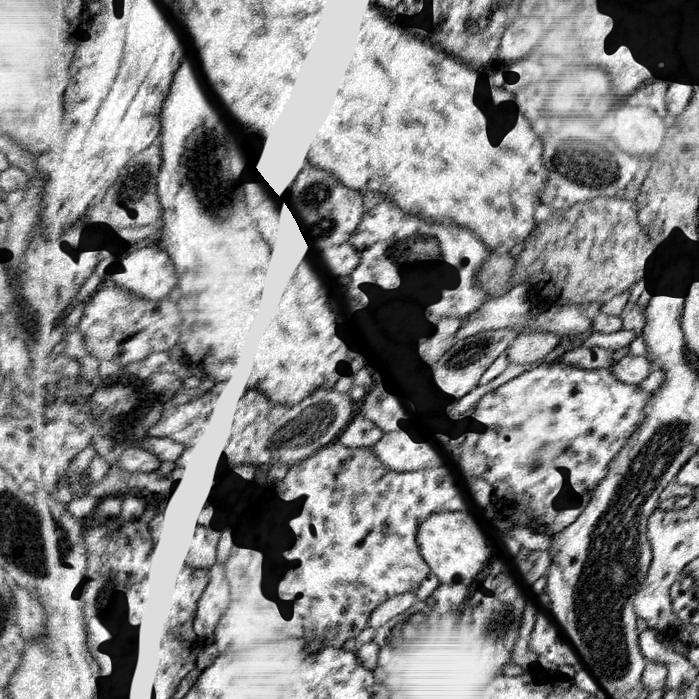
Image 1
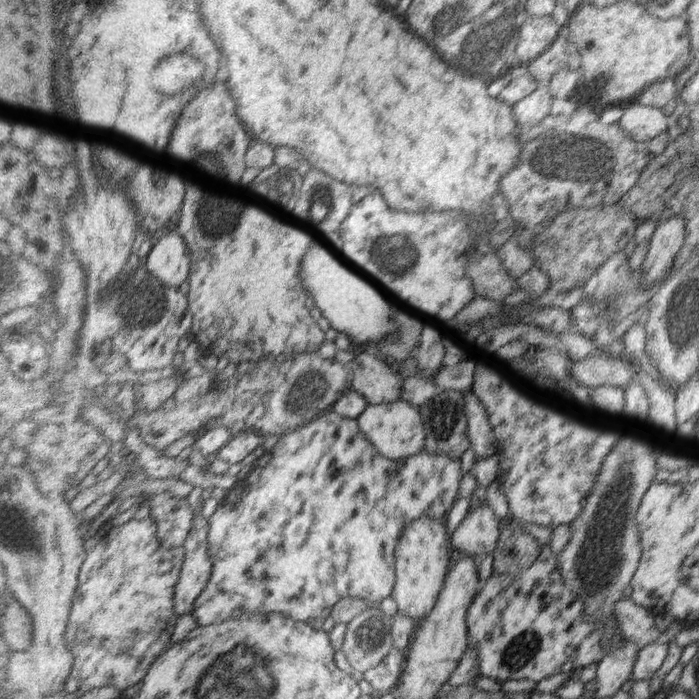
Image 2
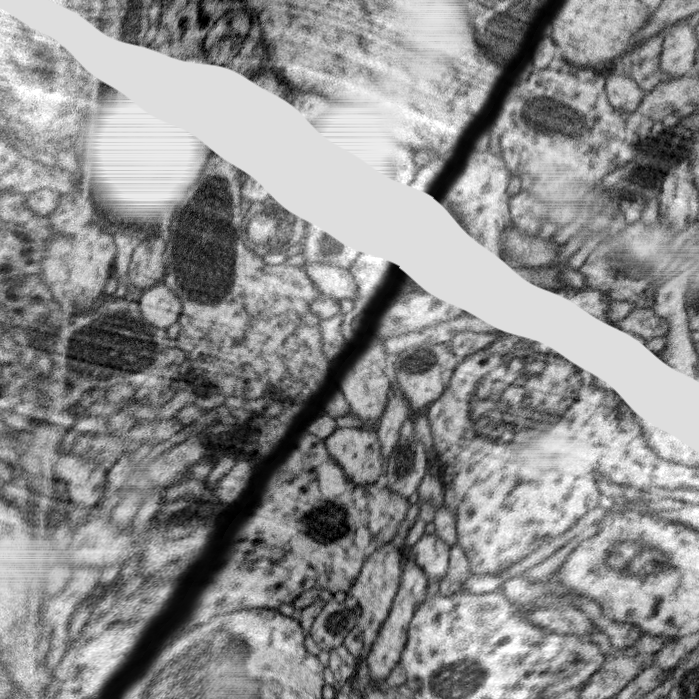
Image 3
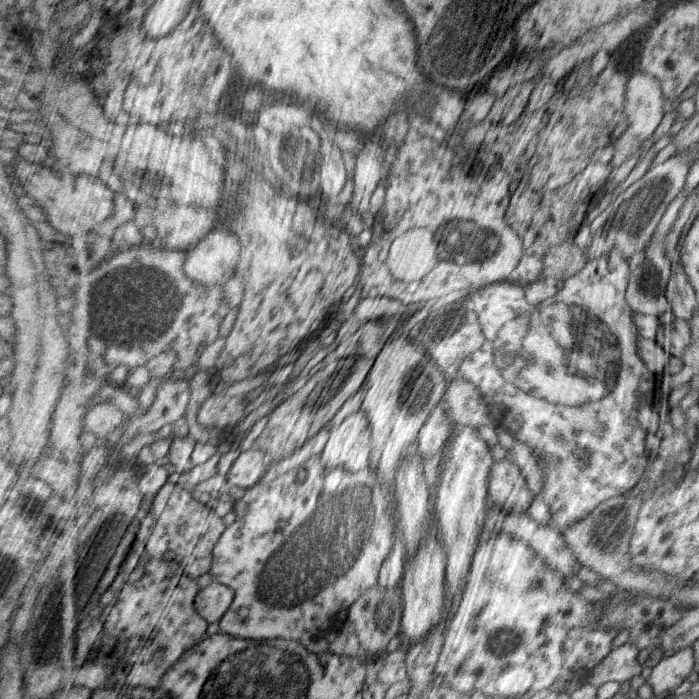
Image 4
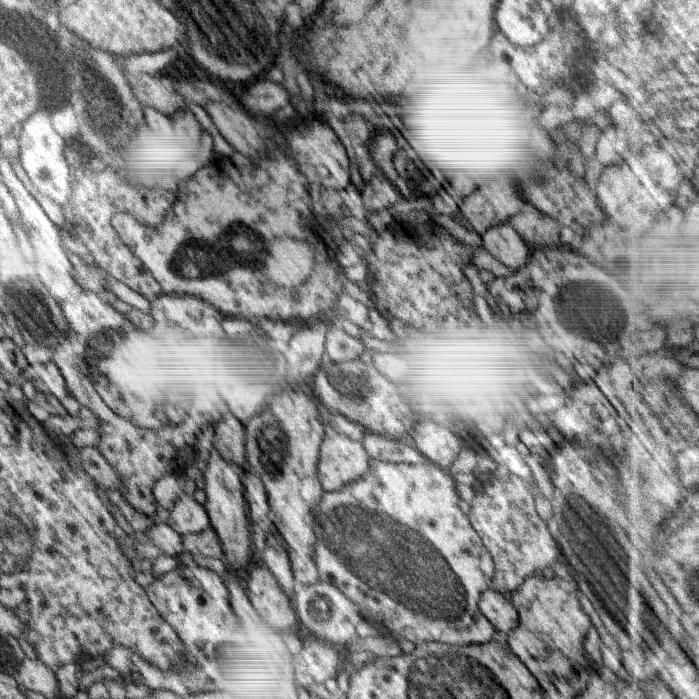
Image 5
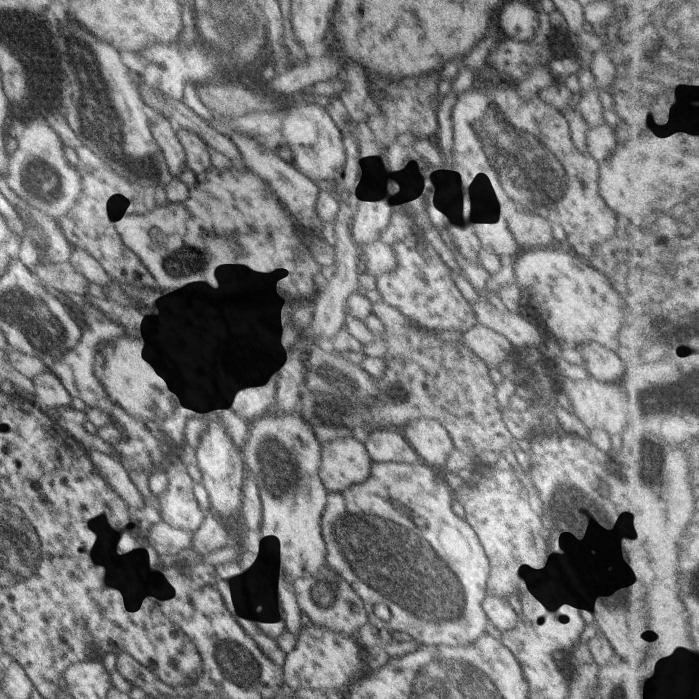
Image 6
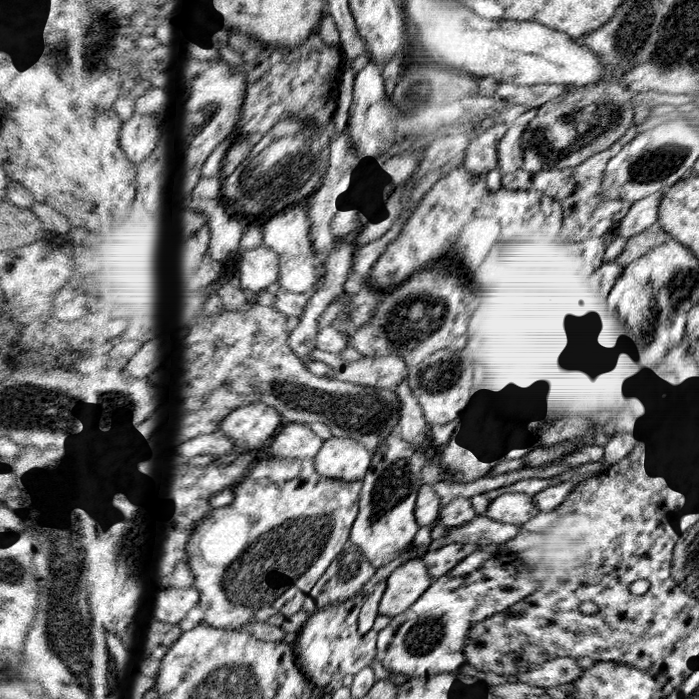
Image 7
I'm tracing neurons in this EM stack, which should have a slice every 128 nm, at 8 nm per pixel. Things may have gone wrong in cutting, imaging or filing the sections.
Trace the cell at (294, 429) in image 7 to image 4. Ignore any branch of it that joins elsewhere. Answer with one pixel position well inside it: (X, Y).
(317, 444)

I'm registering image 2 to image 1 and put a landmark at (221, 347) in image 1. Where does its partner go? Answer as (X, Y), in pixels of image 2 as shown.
(223, 337)

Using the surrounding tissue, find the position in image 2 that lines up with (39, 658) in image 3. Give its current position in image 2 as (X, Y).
(51, 580)

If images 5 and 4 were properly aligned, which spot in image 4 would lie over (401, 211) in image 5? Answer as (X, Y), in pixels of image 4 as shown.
(319, 209)

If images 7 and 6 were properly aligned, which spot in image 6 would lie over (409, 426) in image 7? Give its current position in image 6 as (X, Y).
(275, 423)

